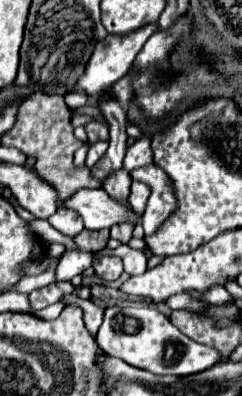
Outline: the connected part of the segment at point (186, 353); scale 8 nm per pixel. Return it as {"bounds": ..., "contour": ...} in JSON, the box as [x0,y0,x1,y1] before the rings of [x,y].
{"bounds":[96,306,220,376],"contour":[[[110,306],[104,310],[104,322],[96,336],[98,346],[124,362],[148,370],[152,374],[174,374],[174,376],[188,376],[200,370],[214,366],[220,360],[218,350],[192,342],[186,334],[182,334],[168,316],[158,312],[152,306]]]}

